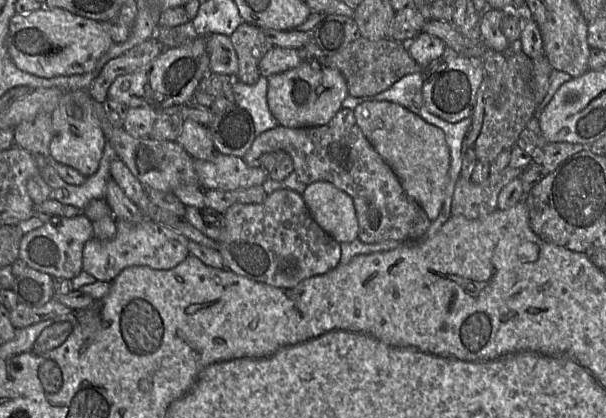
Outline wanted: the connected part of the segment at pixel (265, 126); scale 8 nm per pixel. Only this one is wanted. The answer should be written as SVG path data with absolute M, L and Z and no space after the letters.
M261 75L254 85L244 84L236 79L232 84L236 104L251 116L256 136L279 124L267 103L268 78Z

